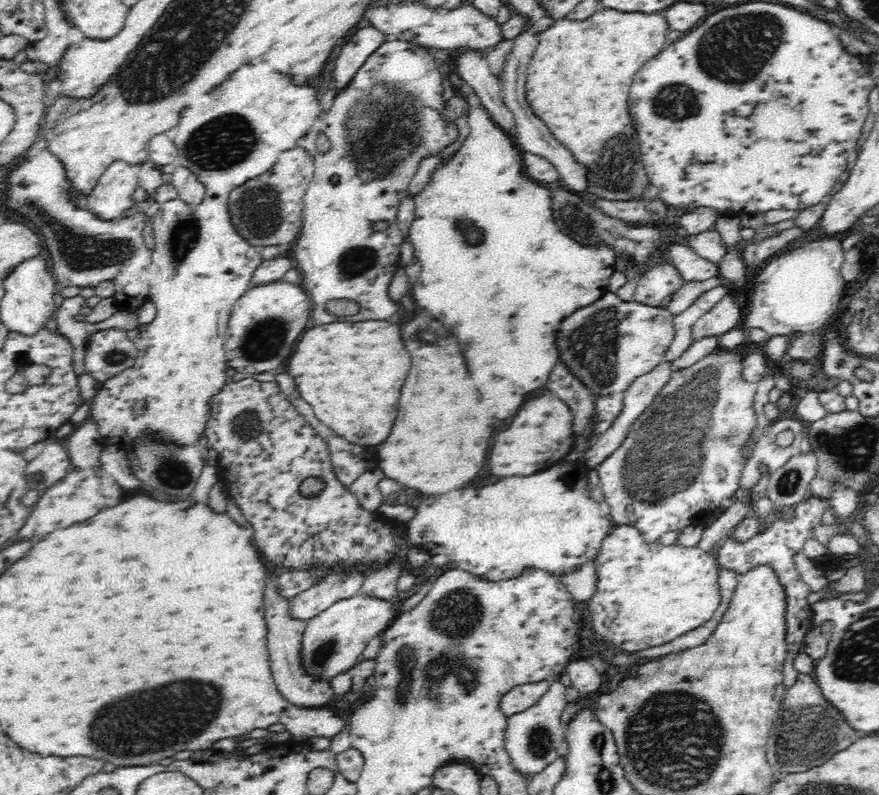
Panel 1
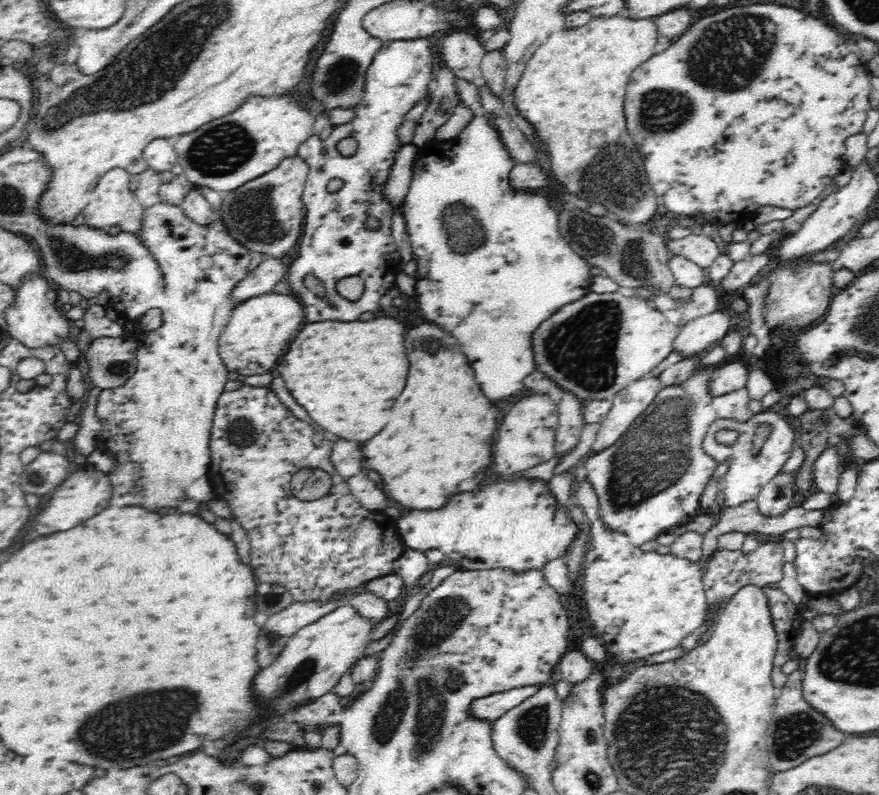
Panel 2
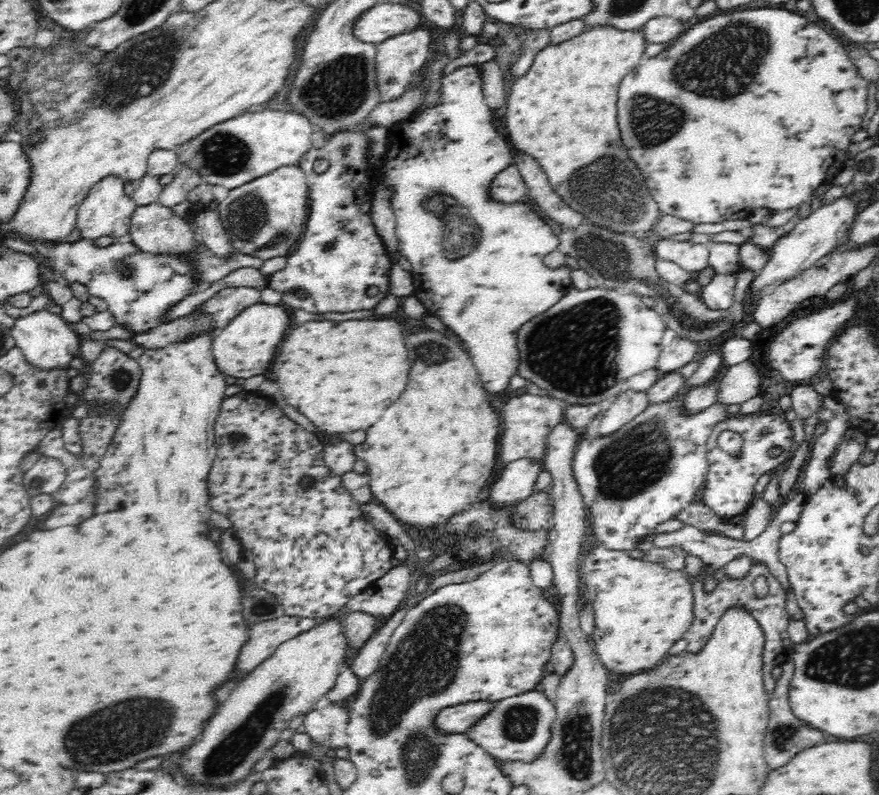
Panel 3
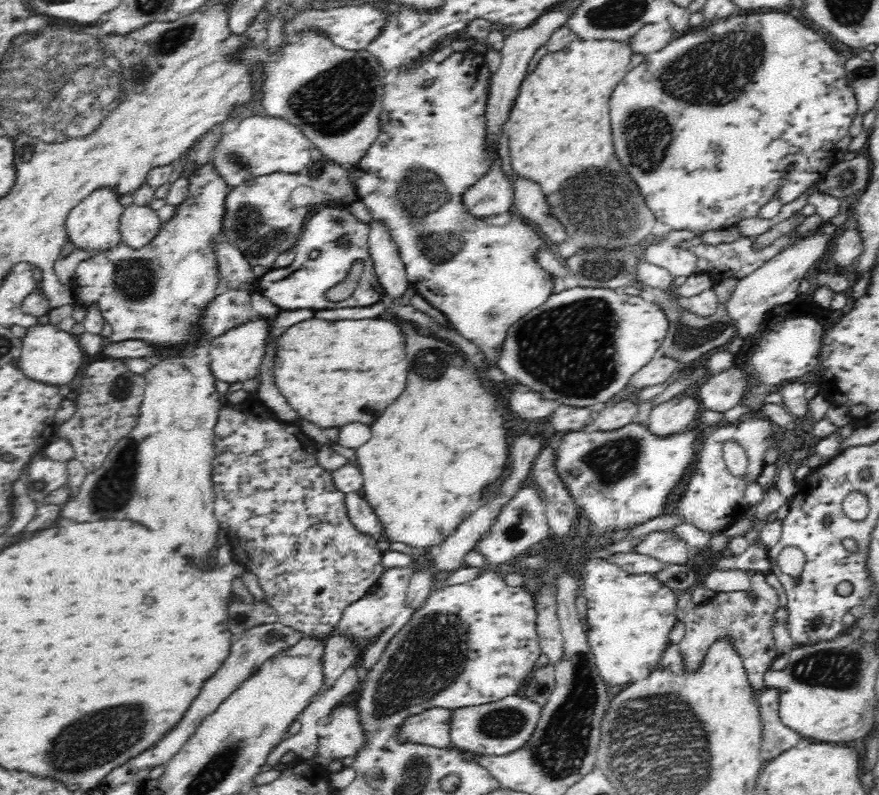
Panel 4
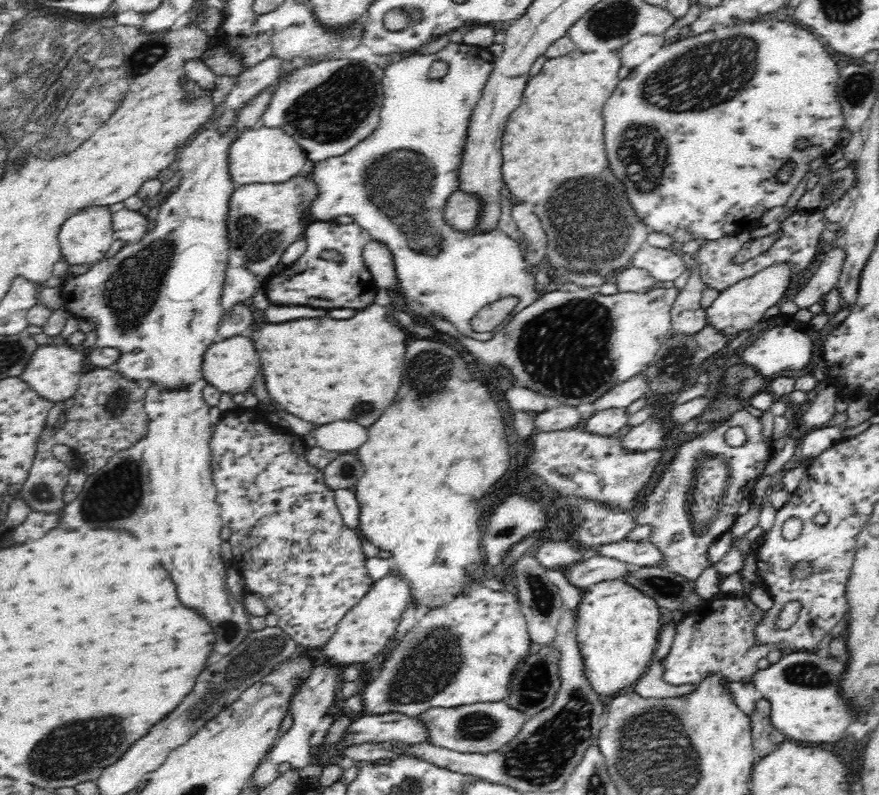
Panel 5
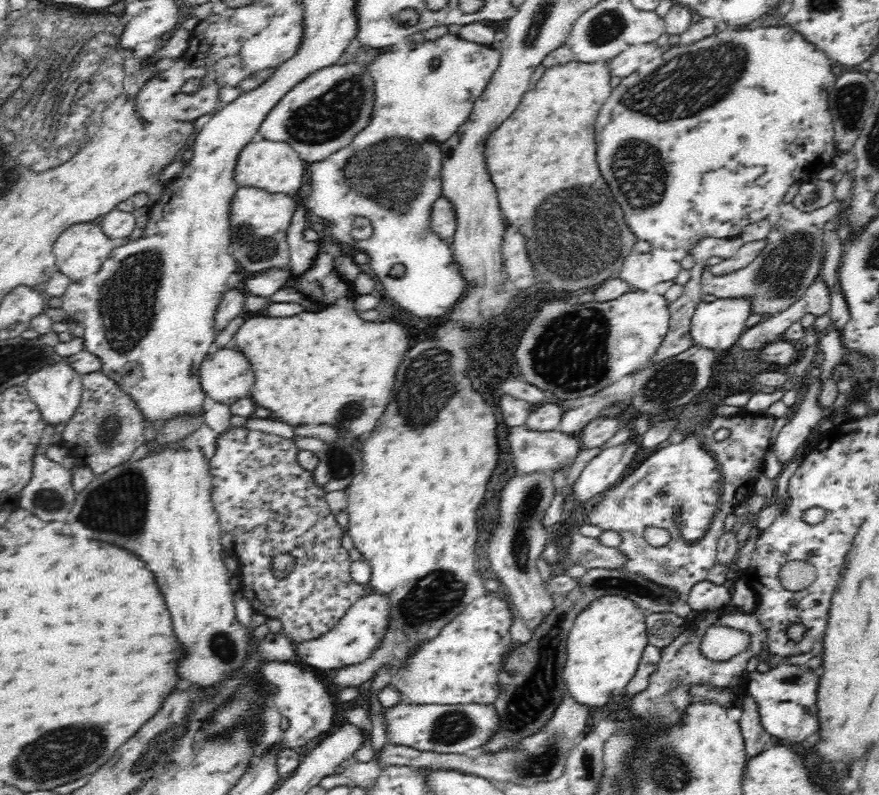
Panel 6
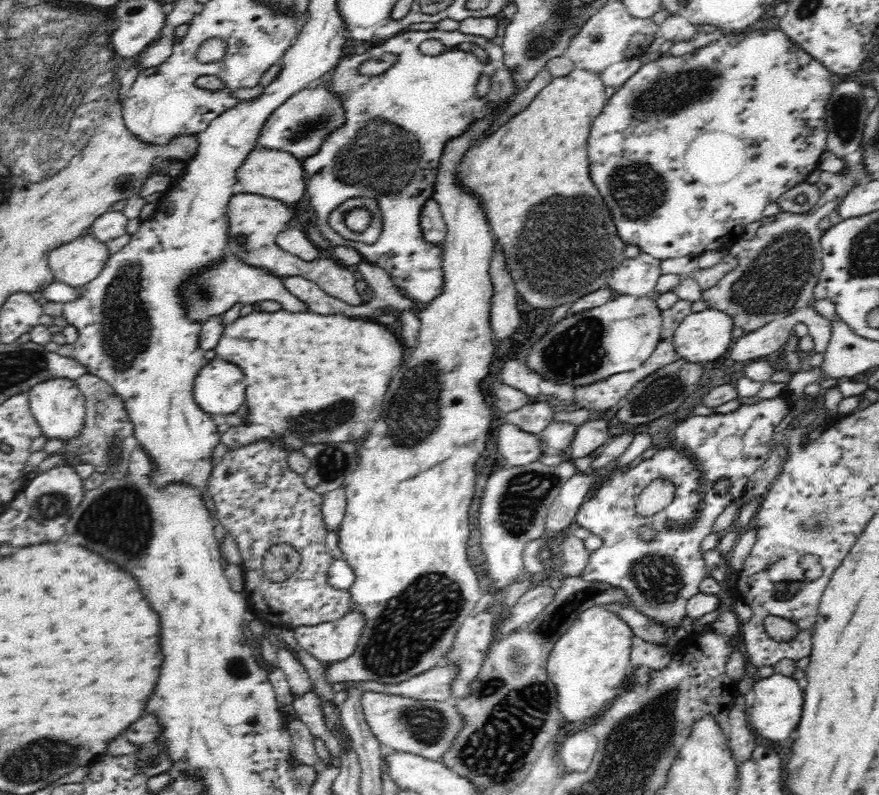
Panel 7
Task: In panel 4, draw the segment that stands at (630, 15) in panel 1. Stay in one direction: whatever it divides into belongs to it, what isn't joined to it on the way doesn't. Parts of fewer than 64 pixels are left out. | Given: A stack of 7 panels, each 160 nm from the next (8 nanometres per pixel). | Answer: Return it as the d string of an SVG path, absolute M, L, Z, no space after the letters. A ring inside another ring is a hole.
M580 37L574 39L568 46L562 50L549 52L535 66L535 69L527 73L519 86L518 94L513 100L512 108L507 118L507 127L509 144L509 156L512 158L512 168L518 174L530 174L530 178L534 178L536 182L542 184L542 190L546 190L546 199L550 200L554 214L558 214L558 218L562 218L564 226L568 228L568 238L560 241L560 250L558 254L562 258L570 258L578 248L582 247L621 247L628 246L642 246L642 240L650 233L653 224L657 221L654 212L644 202L644 196L640 194L638 184L630 178L630 174L624 170L622 162L616 158L616 150L614 150L614 140L612 140L612 122L610 122L610 96L614 92L614 86L620 82L628 70L630 70L630 62L632 62L632 45L630 40L625 42L616 42L616 40L580 40Z

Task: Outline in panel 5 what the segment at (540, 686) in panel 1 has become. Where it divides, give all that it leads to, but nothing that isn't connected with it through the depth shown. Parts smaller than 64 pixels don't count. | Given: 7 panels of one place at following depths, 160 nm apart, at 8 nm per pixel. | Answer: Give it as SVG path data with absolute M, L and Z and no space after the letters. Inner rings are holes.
M380 714L380 716L357 716L352 722L347 740L337 750L342 750L348 743L382 743L398 740L405 745L434 745L430 736L430 727L426 721L407 714Z

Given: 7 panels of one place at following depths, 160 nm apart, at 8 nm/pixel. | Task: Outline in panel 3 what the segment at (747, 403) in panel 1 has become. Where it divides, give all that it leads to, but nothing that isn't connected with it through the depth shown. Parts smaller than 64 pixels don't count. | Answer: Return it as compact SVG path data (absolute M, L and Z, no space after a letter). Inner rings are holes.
M676 394L672 400L650 403L632 422L628 422L610 436L591 438L586 434L574 454L574 477L586 503L588 515L594 524L597 541L614 550L632 550L640 538L648 536L666 520L676 519L676 514L699 501L701 489L706 484L710 468L706 441L718 421L731 416L729 404L714 404L701 411L686 411L686 394Z

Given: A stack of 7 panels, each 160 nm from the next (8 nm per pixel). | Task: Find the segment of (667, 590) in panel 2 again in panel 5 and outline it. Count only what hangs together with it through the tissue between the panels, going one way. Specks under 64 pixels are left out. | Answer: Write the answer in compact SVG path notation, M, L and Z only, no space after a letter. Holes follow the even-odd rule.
M602 579L583 591L582 600L576 611L576 625L578 625L576 639L582 646L586 674L600 695L614 695L626 686L634 685L648 672L648 666L653 661L654 652L658 646L662 626L667 620L667 613L658 605L656 597L644 593L642 589L638 589L624 579Z

